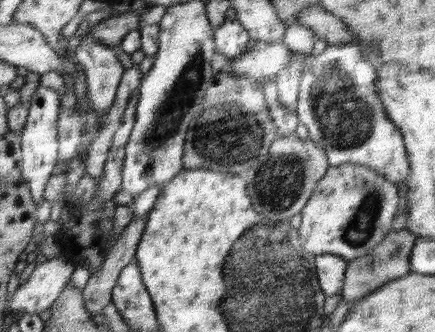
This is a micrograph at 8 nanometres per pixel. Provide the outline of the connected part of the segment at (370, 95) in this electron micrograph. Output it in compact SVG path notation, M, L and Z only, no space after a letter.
M347 43L327 45L319 55L303 53L303 56L305 56L303 57L305 62L302 64L303 92L301 92L301 98L297 100L294 112L297 113L300 124L307 126L308 138L325 151L330 166L363 164L377 174L385 176L387 180L397 186L402 182L407 184L410 164L404 139L393 121L387 117L375 86L377 68L373 64L369 64L367 58L363 58L361 46Z

